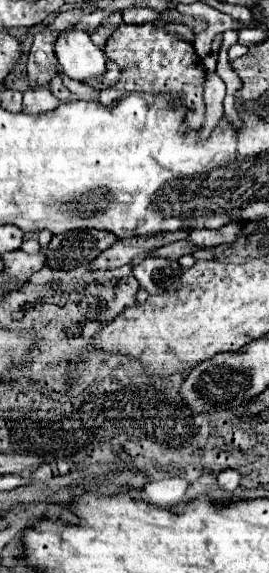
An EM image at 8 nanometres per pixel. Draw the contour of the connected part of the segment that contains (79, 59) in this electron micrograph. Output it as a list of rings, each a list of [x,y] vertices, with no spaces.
[[[62,31],[56,41],[56,57],[62,67],[62,73],[74,81],[88,81],[92,77],[100,77],[106,73],[106,55],[98,49],[86,31]]]

